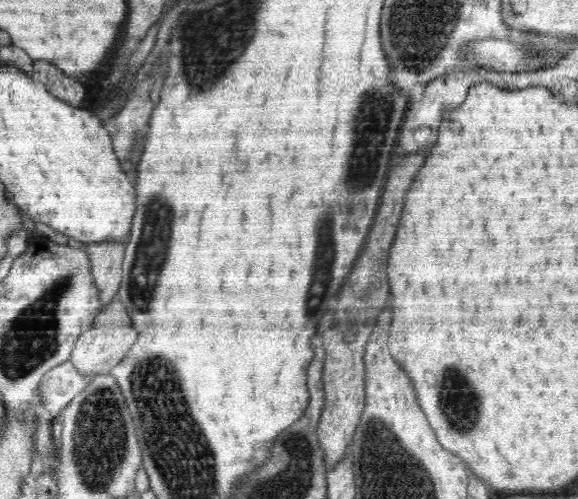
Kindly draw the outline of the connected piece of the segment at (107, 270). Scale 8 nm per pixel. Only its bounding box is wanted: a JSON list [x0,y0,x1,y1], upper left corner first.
[86,243,126,308]

